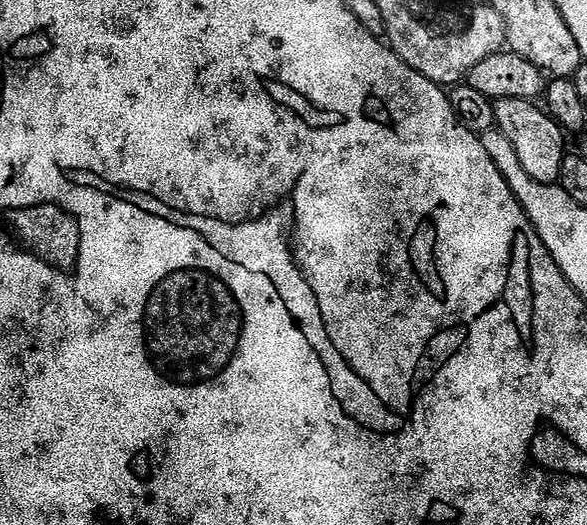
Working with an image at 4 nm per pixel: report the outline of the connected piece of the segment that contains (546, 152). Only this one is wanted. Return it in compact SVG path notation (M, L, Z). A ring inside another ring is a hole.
M522 97L495 101L495 124L499 132L505 135L505 139L513 143L513 151L517 151L517 159L521 167L525 167L527 174L537 179L537 183L554 185L561 175L561 163L565 156L563 150L565 130L552 119L550 113L540 106L539 109L531 99Z

